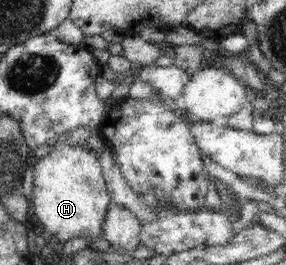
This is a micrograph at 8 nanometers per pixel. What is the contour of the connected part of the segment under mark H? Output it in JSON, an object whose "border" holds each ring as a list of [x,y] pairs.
{"border":[[[61,139],[54,142],[53,150],[32,163],[33,199],[30,206],[44,234],[55,244],[64,244],[76,237],[98,238],[103,230],[111,198],[103,179],[99,154],[82,144],[76,147]]]}

